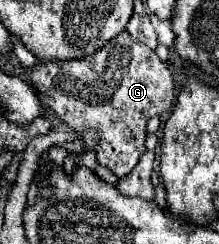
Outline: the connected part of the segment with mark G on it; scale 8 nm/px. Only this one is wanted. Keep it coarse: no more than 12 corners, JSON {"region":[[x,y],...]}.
{"region":[[124,30],[24,68],[98,162],[124,178],[168,112],[166,62]]}

